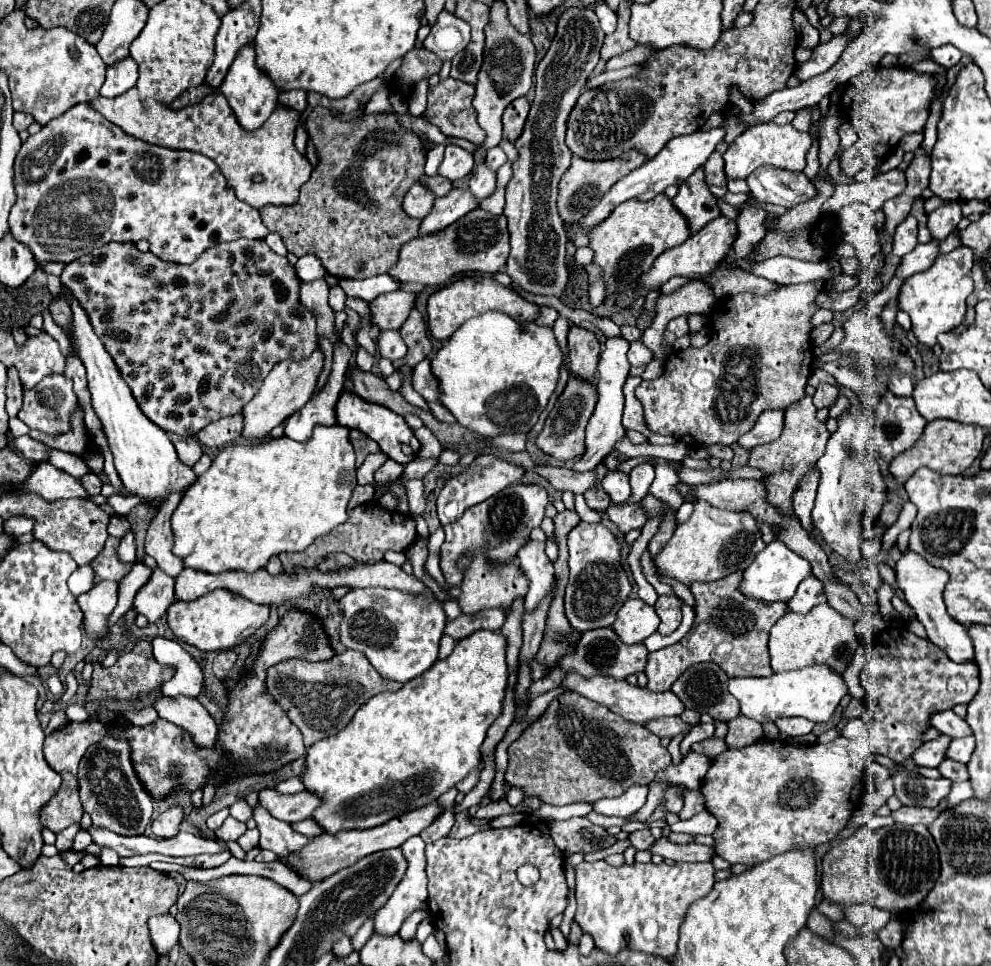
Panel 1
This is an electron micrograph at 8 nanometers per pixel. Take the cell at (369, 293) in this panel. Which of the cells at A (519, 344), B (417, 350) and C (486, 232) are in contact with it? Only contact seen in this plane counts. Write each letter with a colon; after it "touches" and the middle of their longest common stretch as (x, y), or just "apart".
A: apart
B: apart
C: touches (395, 277)

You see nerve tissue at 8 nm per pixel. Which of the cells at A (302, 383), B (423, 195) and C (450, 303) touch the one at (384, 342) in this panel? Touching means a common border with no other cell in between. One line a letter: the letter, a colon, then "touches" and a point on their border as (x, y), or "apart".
A: apart
B: apart
C: apart

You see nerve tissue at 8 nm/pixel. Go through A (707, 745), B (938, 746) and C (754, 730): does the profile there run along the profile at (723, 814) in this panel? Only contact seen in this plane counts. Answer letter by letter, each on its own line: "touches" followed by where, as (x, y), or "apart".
A: touches (720, 753)
B: apart
C: touches (747, 744)

